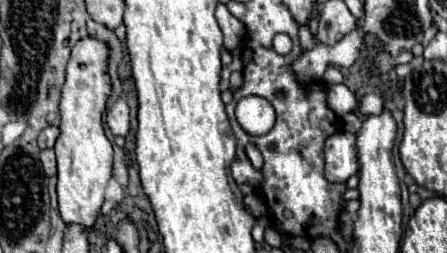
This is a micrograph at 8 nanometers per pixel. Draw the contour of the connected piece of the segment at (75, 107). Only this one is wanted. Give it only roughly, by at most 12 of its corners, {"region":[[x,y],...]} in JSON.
{"region":[[104,41],[72,47],[60,99],[58,209],[92,229],[112,175]]}

